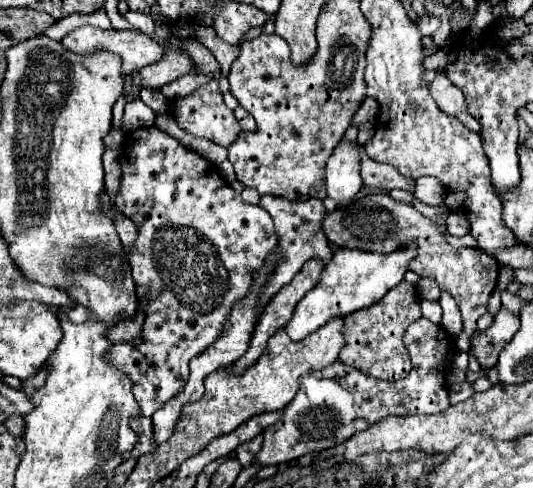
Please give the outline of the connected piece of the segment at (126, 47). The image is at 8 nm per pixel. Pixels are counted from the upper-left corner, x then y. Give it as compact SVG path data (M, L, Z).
M84 25L84 27L78 27L78 29L70 31L60 43L76 55L92 55L92 53L98 53L98 51L114 53L122 59L122 73L124 75L130 75L132 71L140 71L148 63L160 61L164 57L164 49L160 49L160 43L156 43L154 39L144 35L142 31L128 31L128 29L108 29L108 31L104 31L104 29L98 29L98 27Z

